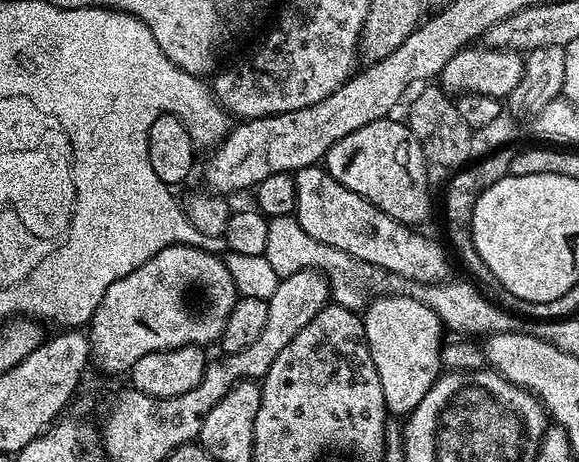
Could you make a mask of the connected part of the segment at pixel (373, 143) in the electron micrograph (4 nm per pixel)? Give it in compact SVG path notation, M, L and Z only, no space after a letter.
M387 118L368 122L368 126L360 126L360 130L352 130L348 138L340 138L336 146L332 146L326 151L324 167L326 173L340 186L348 186L356 194L363 196L368 202L372 202L384 214L396 218L401 224L411 226L422 226L430 216L430 176L426 173L428 161L426 155L422 153L420 142L411 134L409 127L401 119Z

